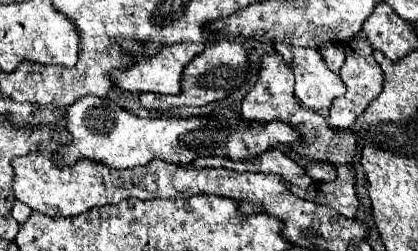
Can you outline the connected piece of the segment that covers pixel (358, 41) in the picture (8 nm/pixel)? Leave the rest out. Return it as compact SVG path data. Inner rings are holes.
M353 36L353 38L349 38L347 42L343 42L341 46L343 46L343 50L345 50L345 62L343 62L343 66L339 68L339 76L341 76L341 80L345 82L347 92L345 92L343 96L335 98L335 100L331 102L331 108L329 108L329 126L331 126L333 130L339 130L339 132L351 128L351 126L355 124L357 116L363 114L363 110L367 108L367 104L369 104L369 102L381 92L381 88L383 88L383 70L381 70L379 64L375 62L375 58L373 58L373 48L371 48L371 44L367 42L367 38L355 38L355 36Z

